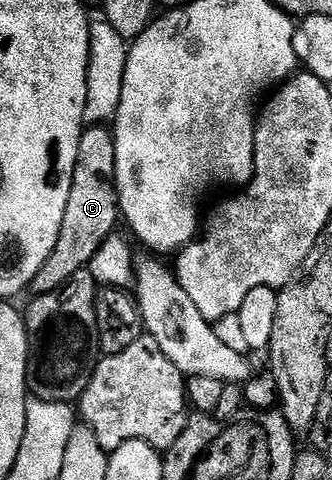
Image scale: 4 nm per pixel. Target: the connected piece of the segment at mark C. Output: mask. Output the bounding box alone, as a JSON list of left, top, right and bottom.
[29,126,120,296]

